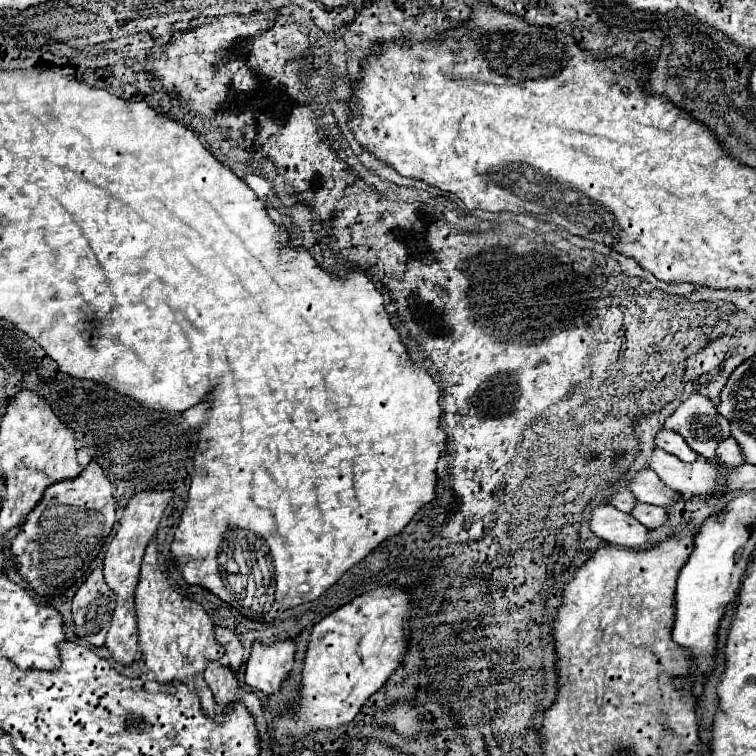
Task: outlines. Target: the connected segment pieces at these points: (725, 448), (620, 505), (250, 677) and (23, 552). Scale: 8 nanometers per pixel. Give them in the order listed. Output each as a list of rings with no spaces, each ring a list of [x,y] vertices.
[[[728,437],[728,439],[722,439],[718,443],[718,449],[716,449],[716,459],[706,459],[702,455],[698,455],[698,459],[704,459],[704,461],[716,461],[724,467],[740,467],[744,465],[744,455],[742,455],[742,449],[738,445],[738,441],[734,437]]]
[[[618,489],[614,495],[608,497],[608,503],[614,505],[616,509],[624,511],[624,513],[630,513],[630,511],[632,511],[634,501],[636,501],[636,499],[632,497],[632,493],[628,493],[628,489]]]
[[[278,641],[274,645],[254,643],[252,657],[246,665],[244,683],[248,687],[260,689],[264,695],[276,695],[282,683],[288,679],[294,667],[294,643]]]
[[[94,461],[72,481],[60,481],[46,489],[38,509],[34,509],[28,515],[28,521],[24,527],[20,527],[20,533],[12,541],[10,549],[14,553],[14,565],[18,567],[18,573],[26,583],[32,587],[34,593],[40,597],[54,597],[60,595],[62,589],[72,587],[80,577],[86,575],[90,563],[96,559],[96,555],[102,551],[100,547],[106,543],[112,527],[116,521],[116,505],[112,497],[112,485],[100,465]]]

